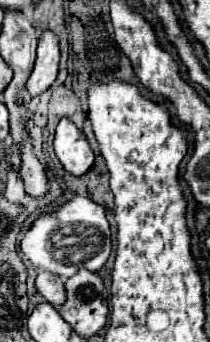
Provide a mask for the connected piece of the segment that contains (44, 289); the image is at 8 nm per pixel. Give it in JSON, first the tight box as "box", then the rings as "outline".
{"box":[35,272,65,308],"outline":[[[39,272],[35,278],[35,288],[41,294],[41,298],[55,308],[59,308],[65,302],[65,286],[63,280],[57,278],[51,272]]]}

